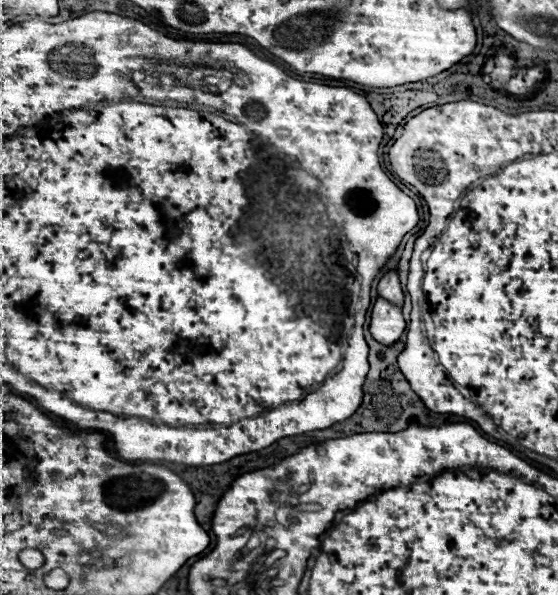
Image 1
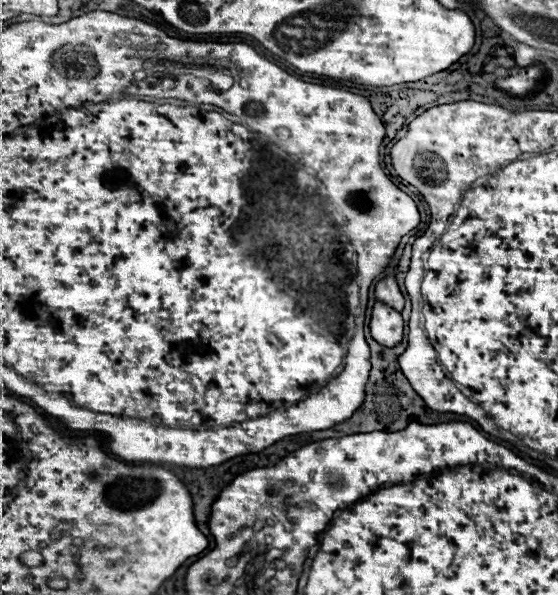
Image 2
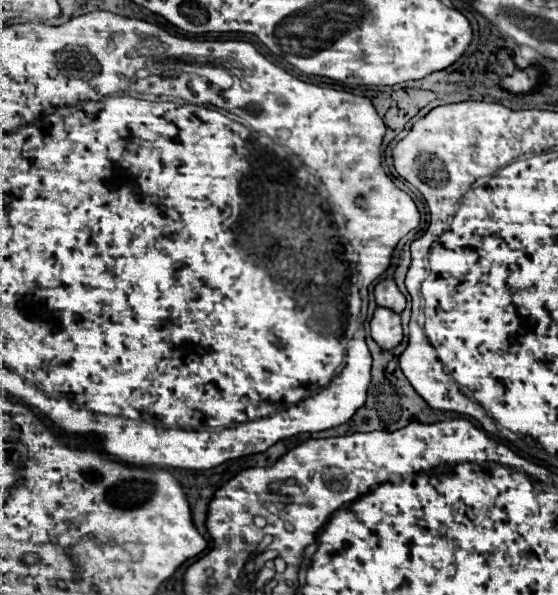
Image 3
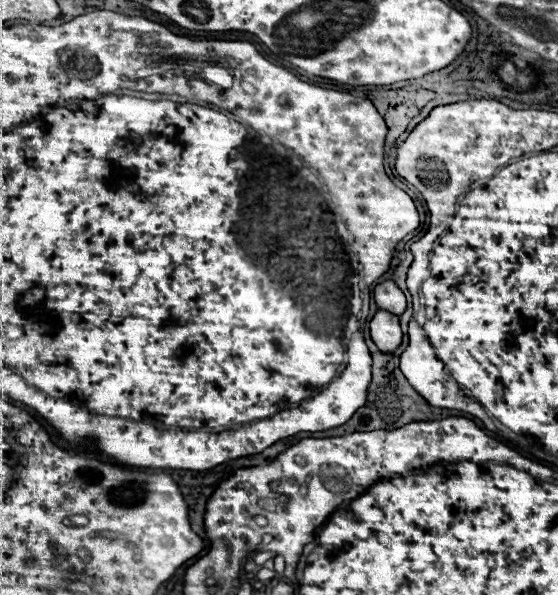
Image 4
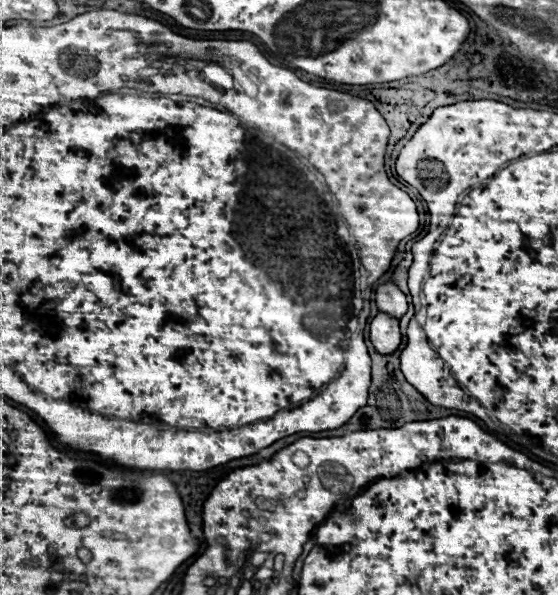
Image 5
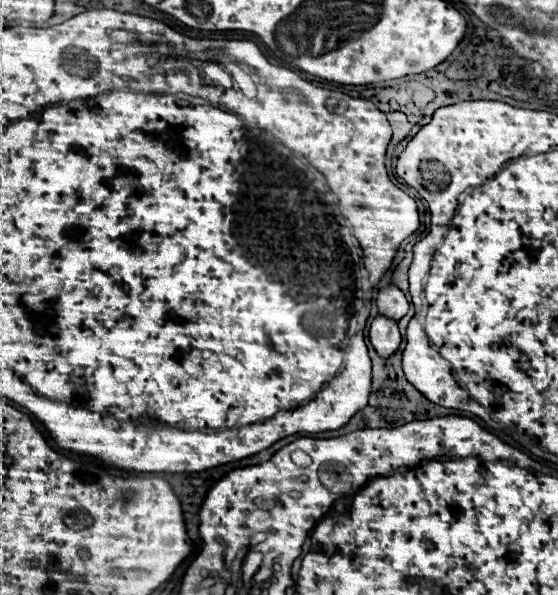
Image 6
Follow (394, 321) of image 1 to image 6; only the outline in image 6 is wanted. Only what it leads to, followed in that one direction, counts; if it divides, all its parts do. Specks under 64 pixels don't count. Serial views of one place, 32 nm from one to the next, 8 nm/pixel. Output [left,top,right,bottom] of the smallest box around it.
[370,316,402,358]

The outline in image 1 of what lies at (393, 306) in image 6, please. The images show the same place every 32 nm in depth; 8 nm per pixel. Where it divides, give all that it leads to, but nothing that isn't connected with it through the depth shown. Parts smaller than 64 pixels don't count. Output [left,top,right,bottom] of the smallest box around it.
[378,270,404,308]

